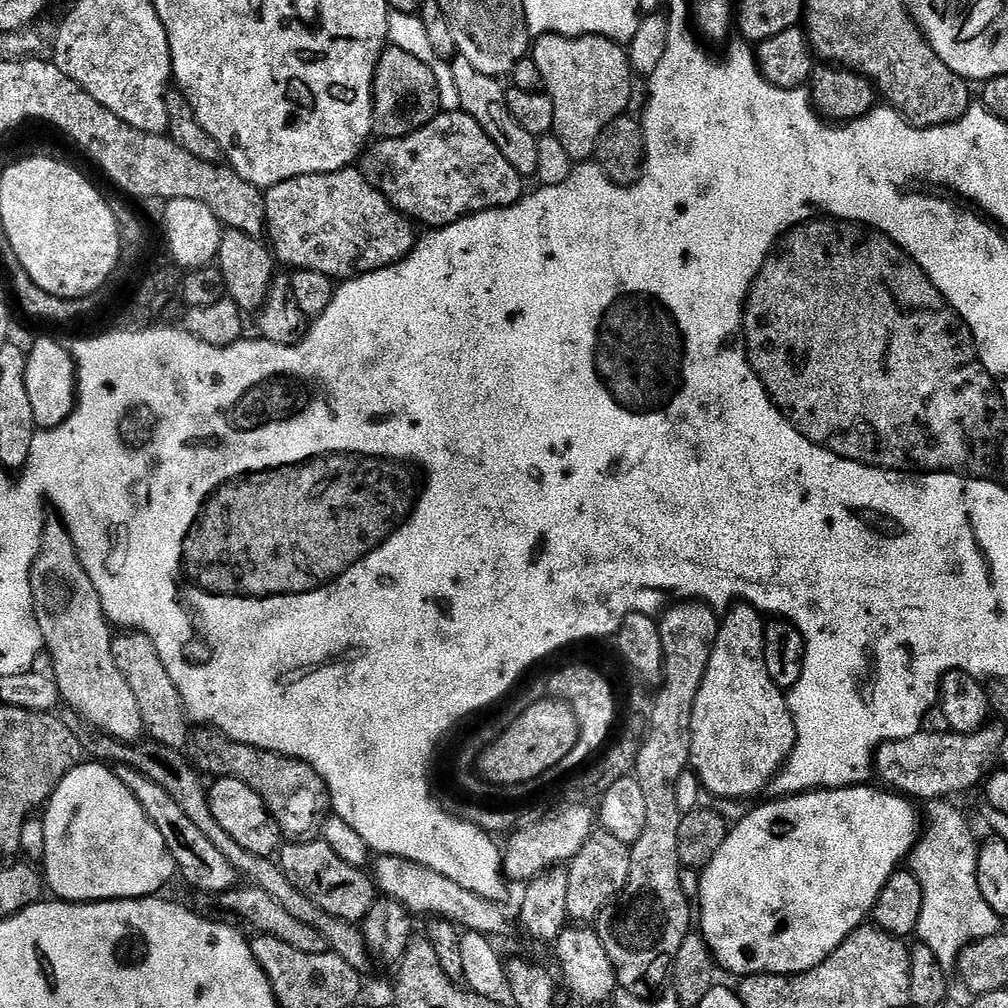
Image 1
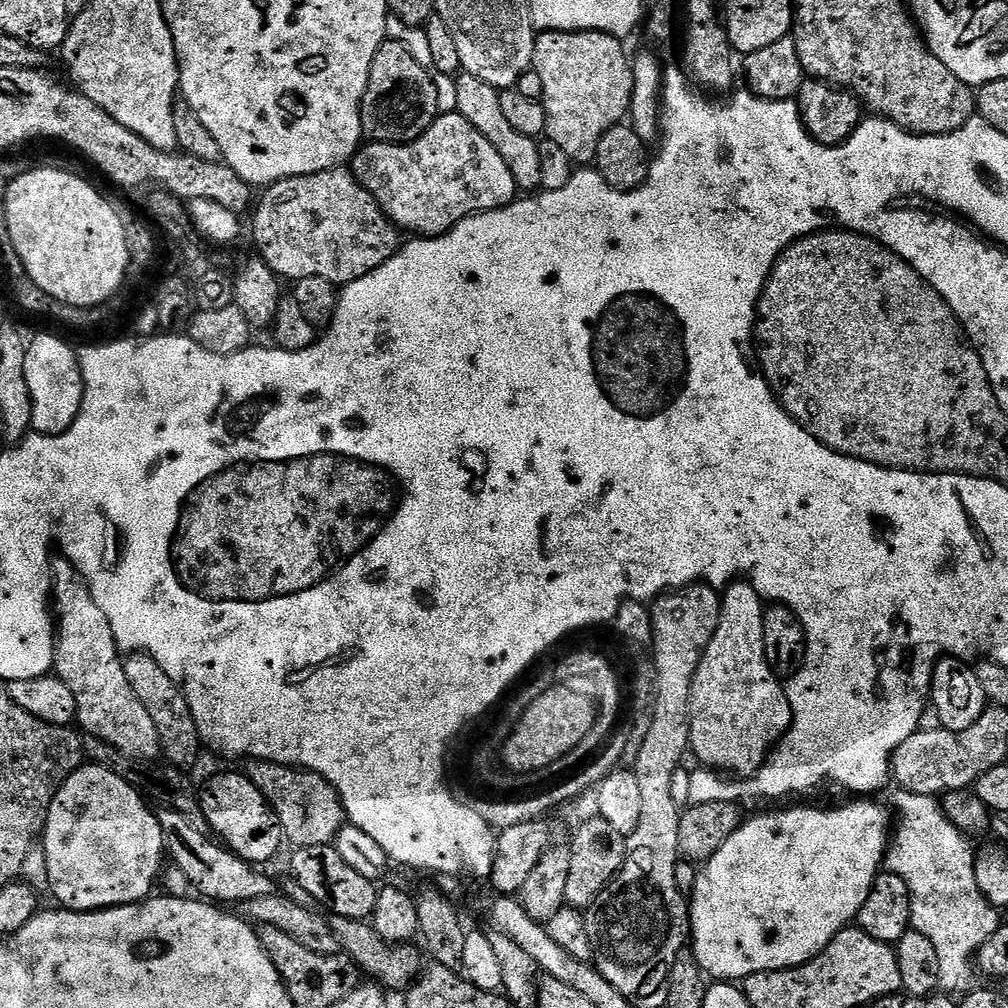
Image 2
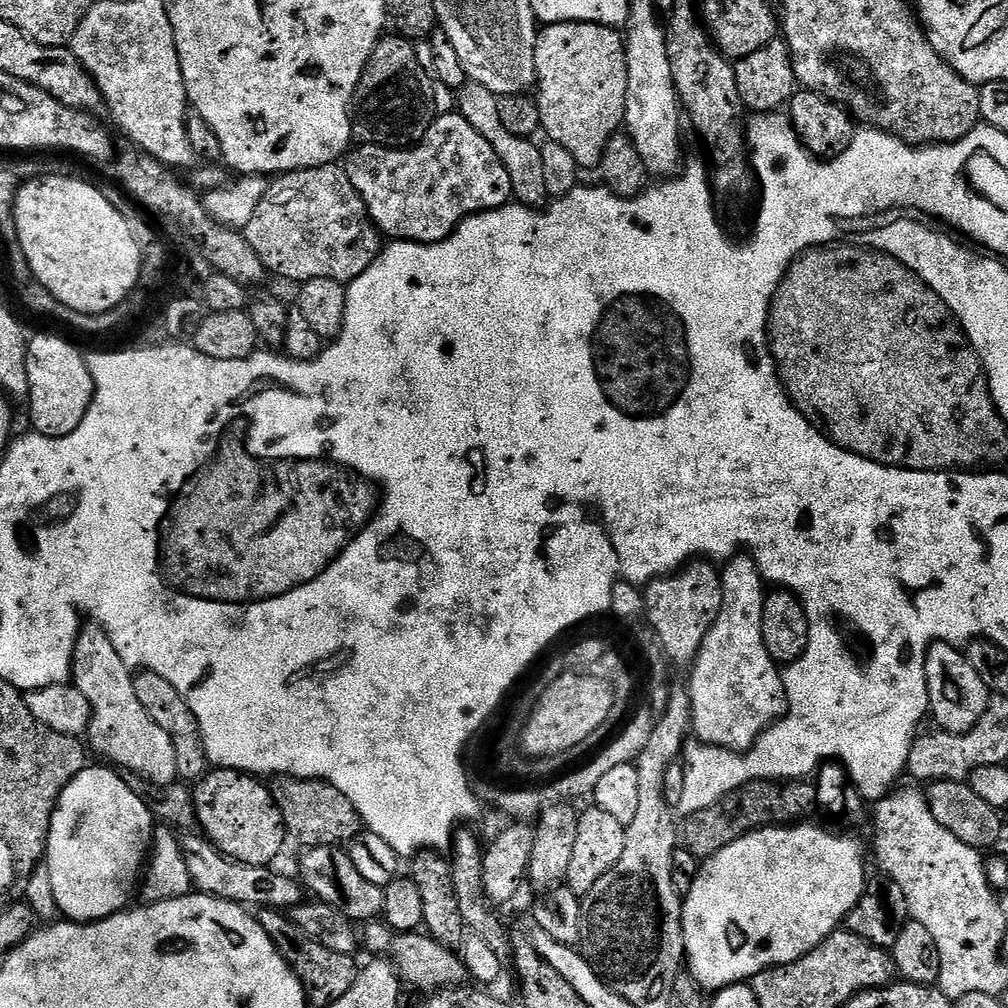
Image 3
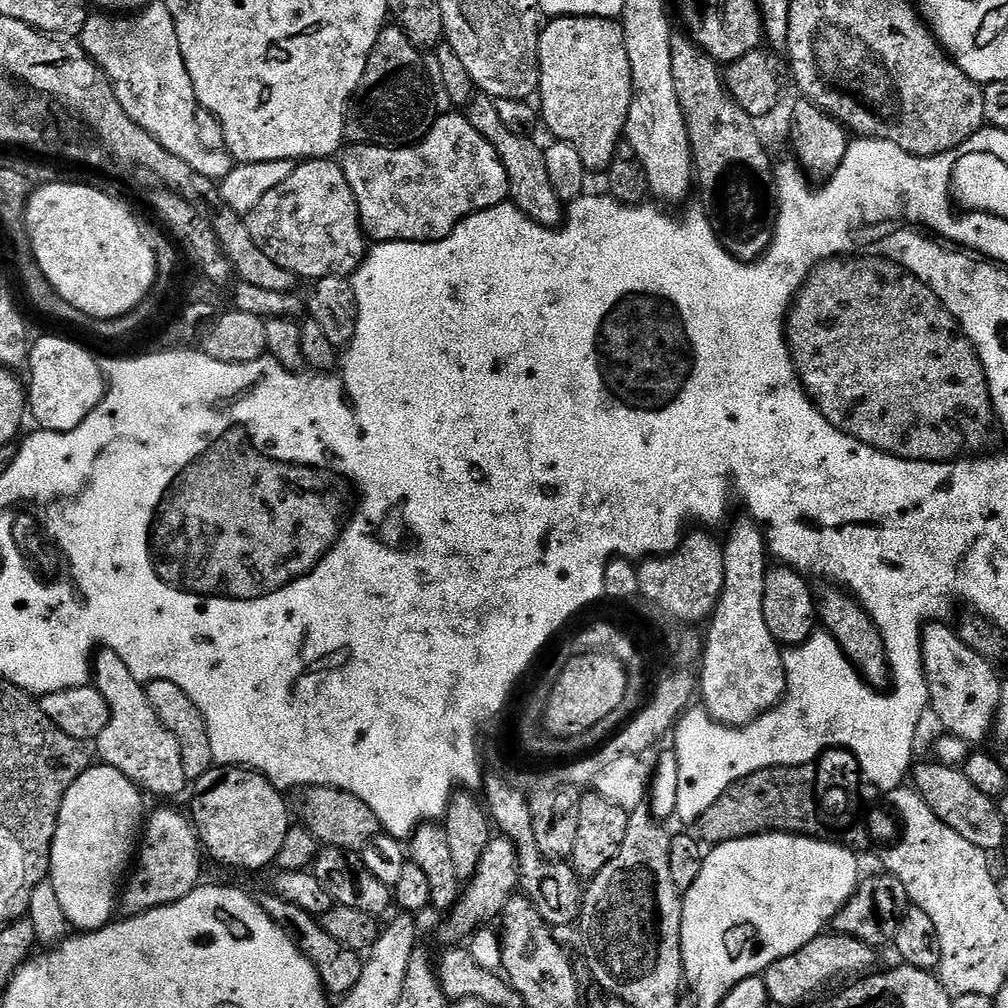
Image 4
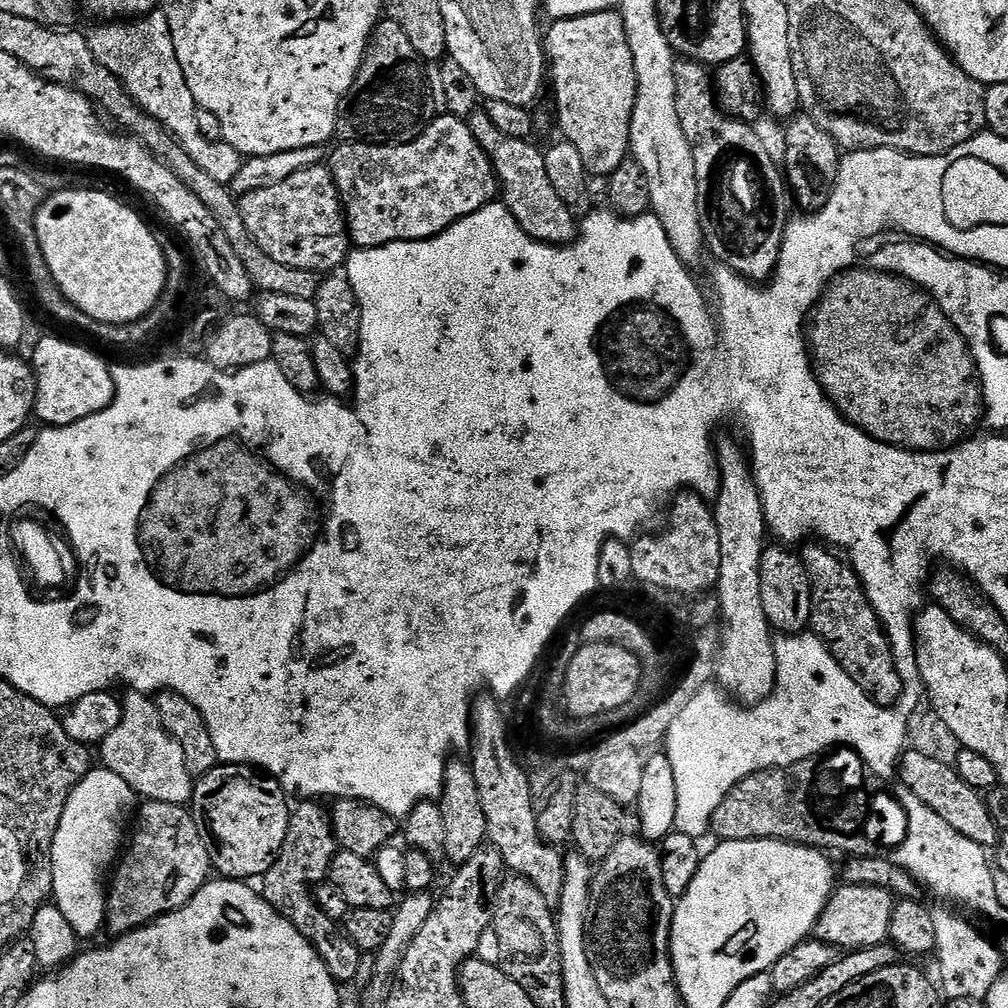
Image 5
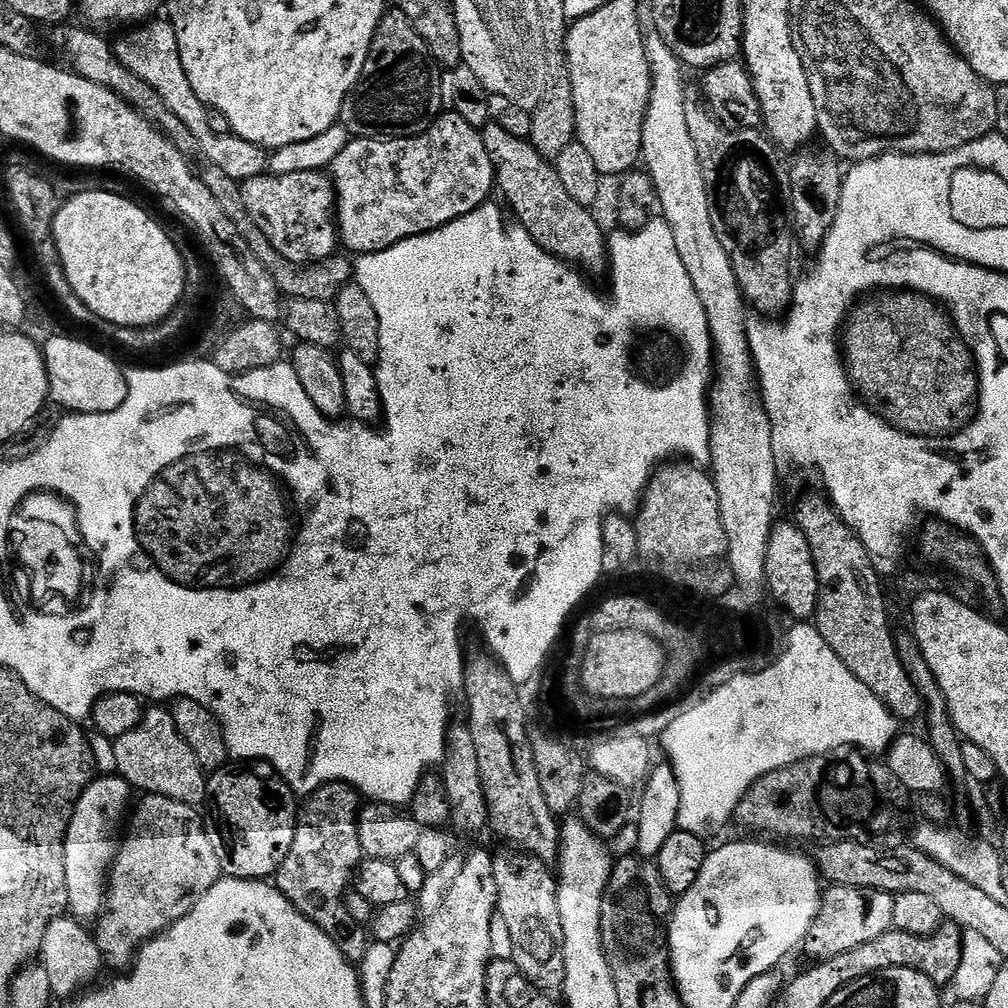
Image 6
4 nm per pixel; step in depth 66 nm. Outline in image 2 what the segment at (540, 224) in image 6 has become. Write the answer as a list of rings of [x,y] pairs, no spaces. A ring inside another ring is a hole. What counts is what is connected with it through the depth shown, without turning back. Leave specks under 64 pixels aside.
[[[460,74],[455,77],[455,80],[455,111],[465,116],[495,146],[498,154],[502,154],[502,162],[506,162],[506,166],[510,166],[510,174],[514,174],[517,189],[524,194],[535,193],[542,182],[542,158],[539,143],[531,136],[518,134],[518,130],[514,130],[514,126],[510,126],[510,122],[506,122],[506,117],[502,115],[502,102],[498,89],[482,82],[482,78],[477,76]]]

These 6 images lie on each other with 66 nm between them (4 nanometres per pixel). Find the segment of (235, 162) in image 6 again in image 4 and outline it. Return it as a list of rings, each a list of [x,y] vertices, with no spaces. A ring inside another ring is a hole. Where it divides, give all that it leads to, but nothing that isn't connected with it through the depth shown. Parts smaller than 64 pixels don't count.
[[[152,2],[147,8],[141,8],[135,14],[124,14],[119,18],[113,18],[108,14],[100,15],[104,16],[89,15],[78,40],[83,44],[86,54],[107,74],[126,114],[157,139],[166,150],[175,157],[182,158],[191,169],[215,182],[224,180],[234,167],[234,161],[226,150],[221,150],[219,147],[207,148],[203,138],[196,133],[196,112],[198,113],[196,95],[192,89],[190,74],[180,56],[174,18],[170,18],[170,10],[167,6],[162,2]]]

